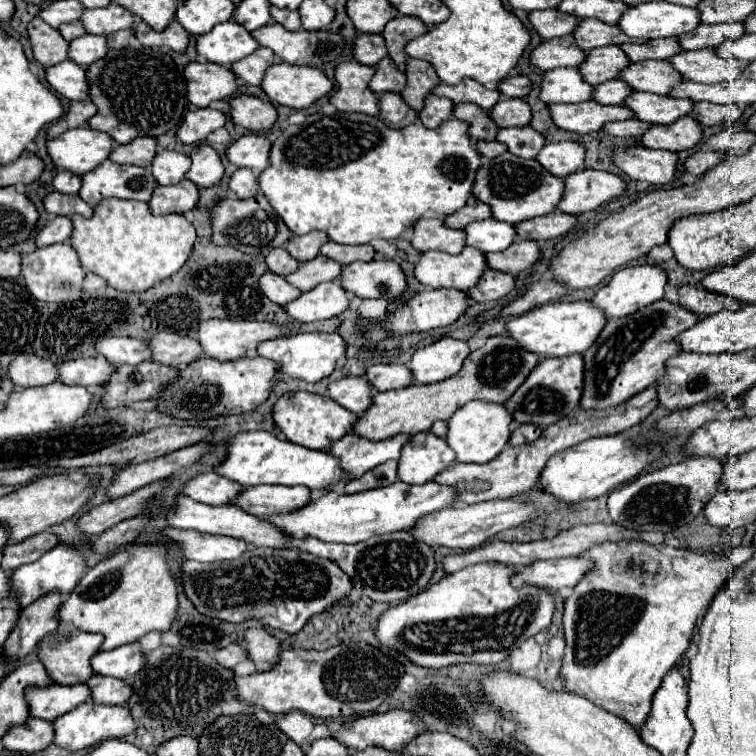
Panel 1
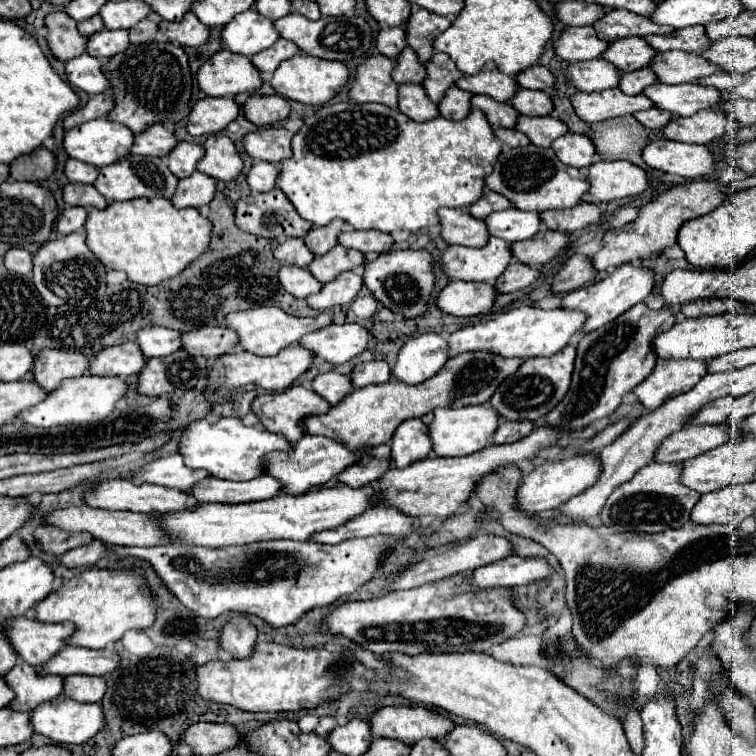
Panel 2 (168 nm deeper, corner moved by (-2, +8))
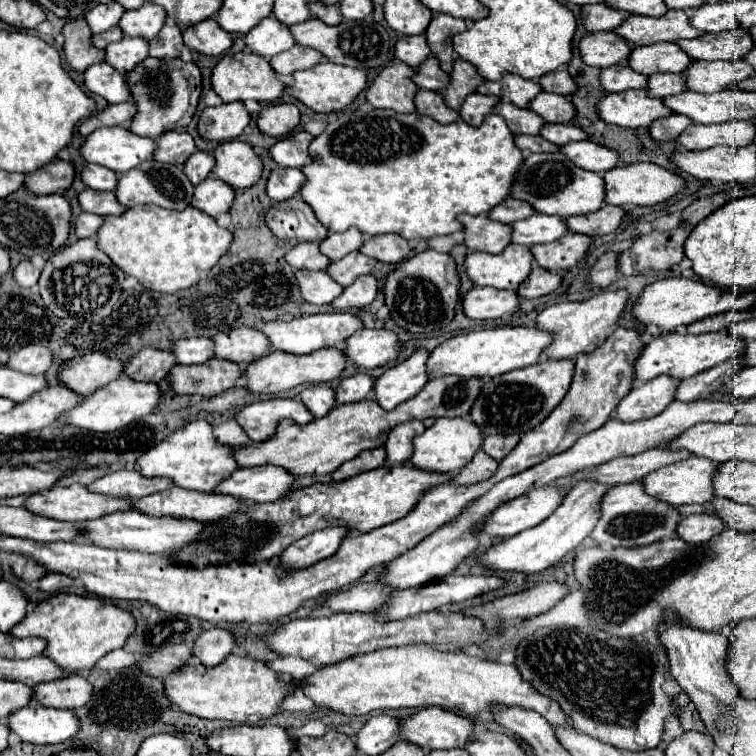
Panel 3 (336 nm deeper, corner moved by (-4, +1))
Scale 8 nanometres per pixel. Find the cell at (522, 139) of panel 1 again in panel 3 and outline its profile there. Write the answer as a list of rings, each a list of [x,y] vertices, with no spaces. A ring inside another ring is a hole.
[[[546,124],[540,132],[540,136],[544,136],[546,140],[564,146],[568,142],[576,142],[576,140],[586,140],[588,134],[576,126],[576,124]]]

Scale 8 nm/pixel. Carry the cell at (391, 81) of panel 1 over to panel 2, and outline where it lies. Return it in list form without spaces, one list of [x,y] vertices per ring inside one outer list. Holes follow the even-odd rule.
[[[410,47],[402,49],[402,53],[396,59],[396,67],[392,71],[392,79],[400,85],[400,83],[420,83],[424,77],[426,77],[424,65],[418,63],[414,51]]]

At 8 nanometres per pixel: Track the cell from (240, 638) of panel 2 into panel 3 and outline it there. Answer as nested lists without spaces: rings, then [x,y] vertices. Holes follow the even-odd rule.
[[[210,628],[198,634],[190,650],[192,650],[192,658],[198,658],[204,666],[216,666],[232,652],[234,644],[236,640],[232,632],[224,628]]]

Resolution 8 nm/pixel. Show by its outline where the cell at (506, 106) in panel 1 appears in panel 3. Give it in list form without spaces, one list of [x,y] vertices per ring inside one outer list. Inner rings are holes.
[[[540,92],[540,96],[532,100],[530,108],[546,122],[572,122],[576,116],[576,108],[574,104],[570,104],[568,98],[550,92]]]

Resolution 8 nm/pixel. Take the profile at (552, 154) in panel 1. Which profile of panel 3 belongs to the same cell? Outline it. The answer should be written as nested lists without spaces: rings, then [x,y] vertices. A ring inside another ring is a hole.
[[[590,140],[570,142],[570,144],[562,146],[562,152],[574,164],[578,164],[578,168],[592,170],[592,172],[608,172],[608,170],[612,170],[612,168],[622,164],[620,154],[616,150],[600,146],[600,144],[594,144]]]

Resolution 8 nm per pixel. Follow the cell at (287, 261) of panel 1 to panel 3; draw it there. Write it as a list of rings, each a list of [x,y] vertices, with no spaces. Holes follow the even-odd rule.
[[[300,242],[296,244],[288,256],[286,262],[292,264],[296,270],[308,268],[308,270],[326,270],[330,266],[328,256],[320,252],[320,246],[316,242]]]

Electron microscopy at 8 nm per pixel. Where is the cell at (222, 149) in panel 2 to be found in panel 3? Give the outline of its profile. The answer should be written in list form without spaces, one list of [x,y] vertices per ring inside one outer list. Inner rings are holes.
[[[242,140],[222,142],[214,150],[214,156],[216,168],[212,170],[212,174],[230,184],[232,188],[250,188],[262,176],[264,162],[248,142]]]

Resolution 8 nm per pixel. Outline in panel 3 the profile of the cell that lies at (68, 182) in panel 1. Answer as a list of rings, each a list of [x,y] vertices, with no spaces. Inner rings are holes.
[[[86,164],[86,168],[82,170],[82,180],[88,188],[94,190],[116,190],[118,174],[100,164]]]

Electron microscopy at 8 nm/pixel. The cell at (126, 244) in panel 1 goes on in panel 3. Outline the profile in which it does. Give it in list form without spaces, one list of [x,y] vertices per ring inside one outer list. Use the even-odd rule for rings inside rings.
[[[148,204],[148,206],[130,208],[122,216],[106,216],[104,228],[100,228],[100,232],[96,234],[96,240],[98,240],[98,248],[106,252],[112,258],[112,262],[120,266],[128,276],[138,278],[142,286],[154,292],[174,294],[178,290],[190,288],[202,276],[206,276],[210,268],[214,268],[218,260],[228,252],[234,236],[230,230],[220,228],[212,216],[196,210],[194,206],[188,206],[180,212],[172,212],[172,210]]]

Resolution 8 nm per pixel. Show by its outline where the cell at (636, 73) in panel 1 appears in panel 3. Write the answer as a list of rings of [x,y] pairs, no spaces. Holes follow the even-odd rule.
[[[692,62],[684,72],[686,84],[696,92],[720,92],[754,74],[754,68],[744,62]],[[708,88],[708,90],[702,90]]]

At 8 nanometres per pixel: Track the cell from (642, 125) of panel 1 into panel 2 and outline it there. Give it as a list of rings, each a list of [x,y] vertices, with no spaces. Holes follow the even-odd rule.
[[[652,107],[652,109],[646,109],[646,111],[634,113],[634,117],[636,117],[642,125],[646,125],[648,129],[662,129],[662,127],[672,119],[672,113],[666,113],[666,111],[662,111],[662,109]]]

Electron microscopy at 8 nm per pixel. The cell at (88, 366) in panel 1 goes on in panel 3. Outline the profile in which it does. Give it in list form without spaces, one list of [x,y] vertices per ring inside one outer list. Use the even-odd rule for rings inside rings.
[[[144,348],[128,362],[128,372],[124,374],[142,382],[160,382],[170,376],[170,370],[176,364],[178,362],[172,350]]]

